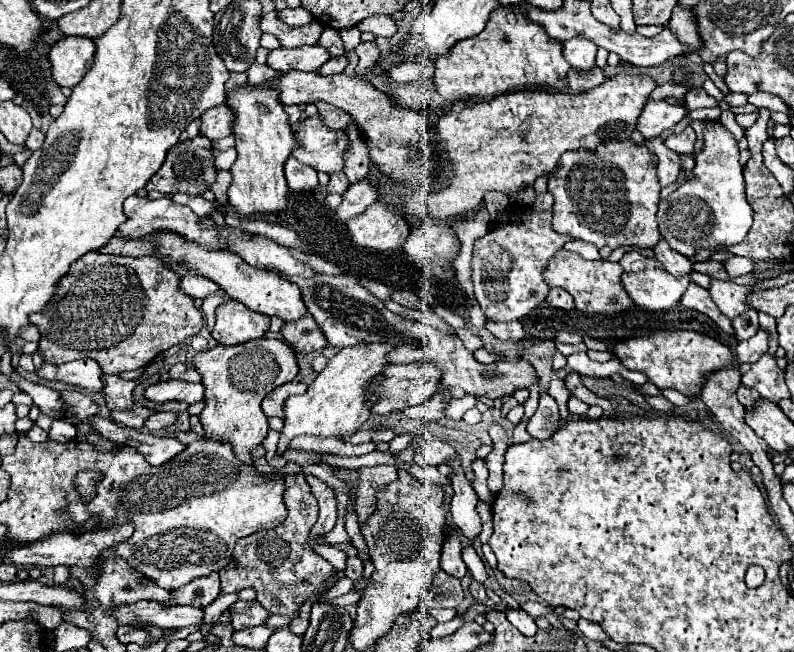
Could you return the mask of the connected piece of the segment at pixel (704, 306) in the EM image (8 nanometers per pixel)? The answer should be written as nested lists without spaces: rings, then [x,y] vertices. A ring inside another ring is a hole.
[[[691,283],[691,285],[687,287],[687,291],[683,293],[683,297],[681,297],[679,303],[681,303],[683,307],[687,307],[687,309],[695,309],[695,311],[699,311],[699,313],[705,313],[705,315],[711,317],[725,333],[733,333],[731,321],[723,317],[723,313],[717,309],[717,305],[713,303],[713,299],[709,297],[709,291],[707,291],[707,289]]]

